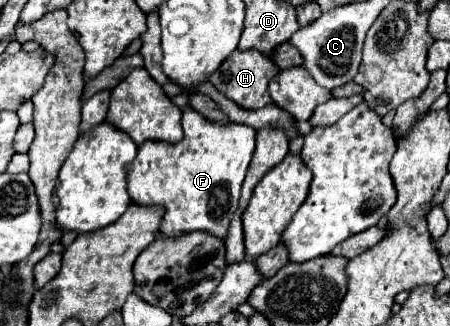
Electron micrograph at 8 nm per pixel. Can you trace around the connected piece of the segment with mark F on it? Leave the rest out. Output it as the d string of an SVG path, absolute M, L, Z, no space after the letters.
M192 106L182 110L182 128L184 138L176 144L146 140L138 146L138 154L126 170L128 194L136 204L166 208L160 226L166 236L206 230L226 238L230 218L238 208L240 186L256 148L256 130L236 122L212 122Z

